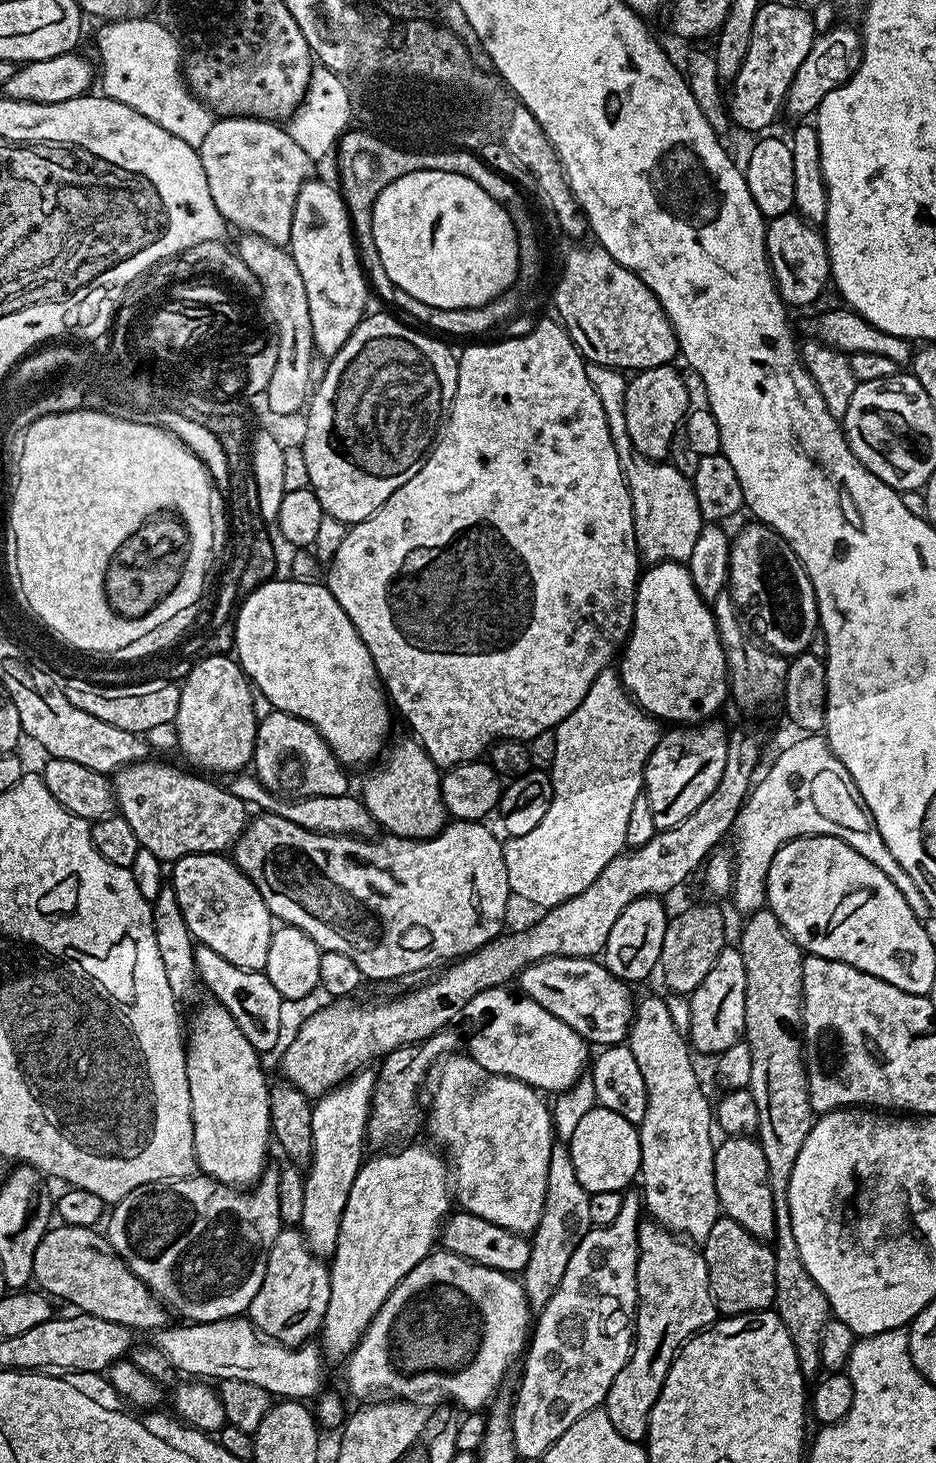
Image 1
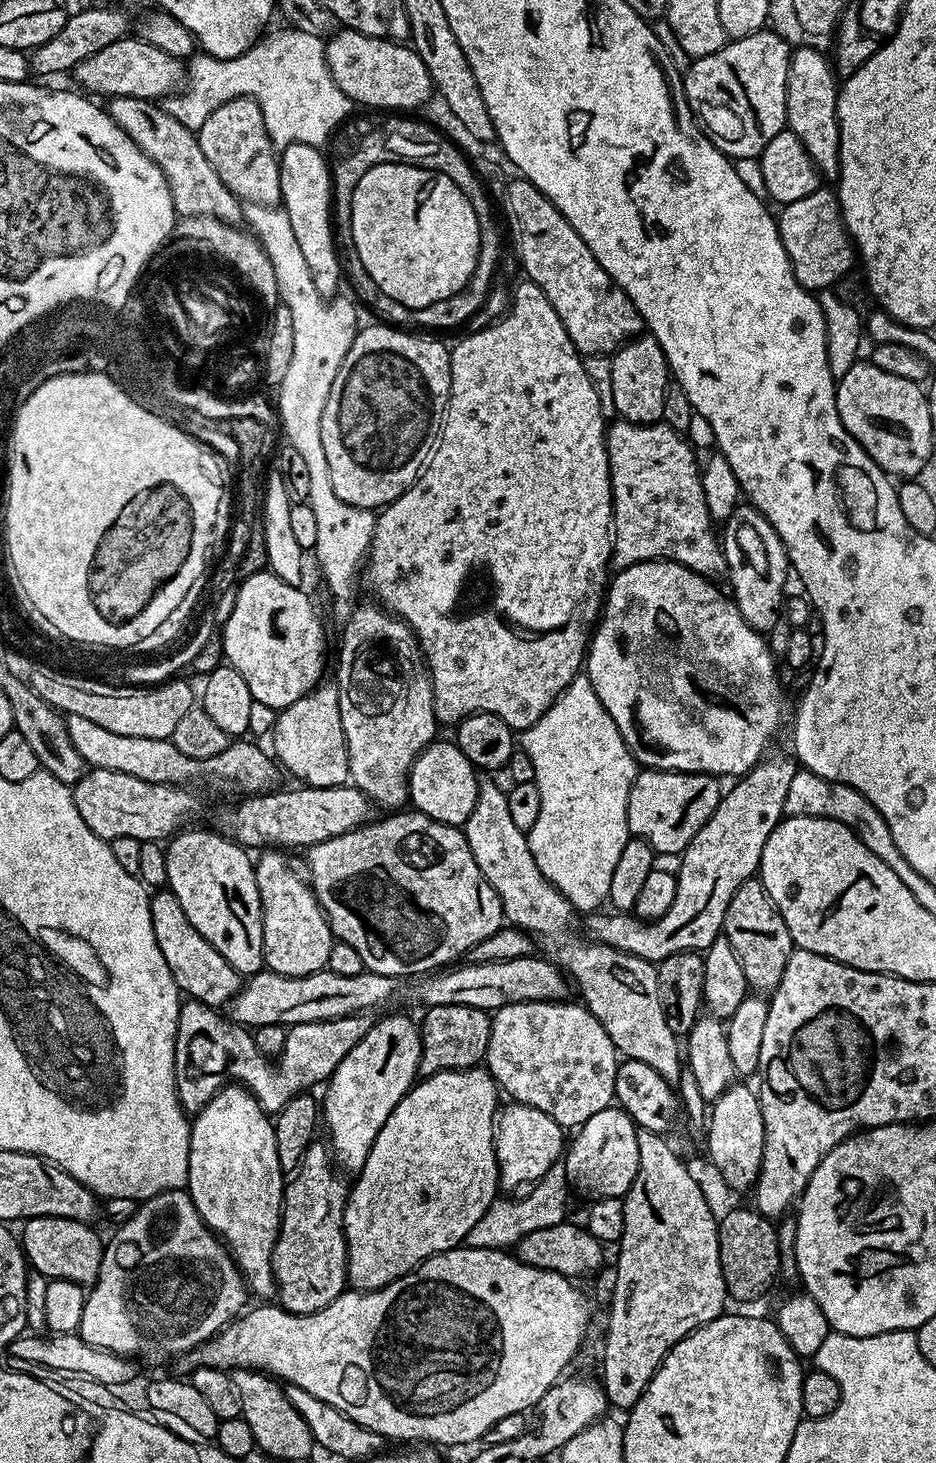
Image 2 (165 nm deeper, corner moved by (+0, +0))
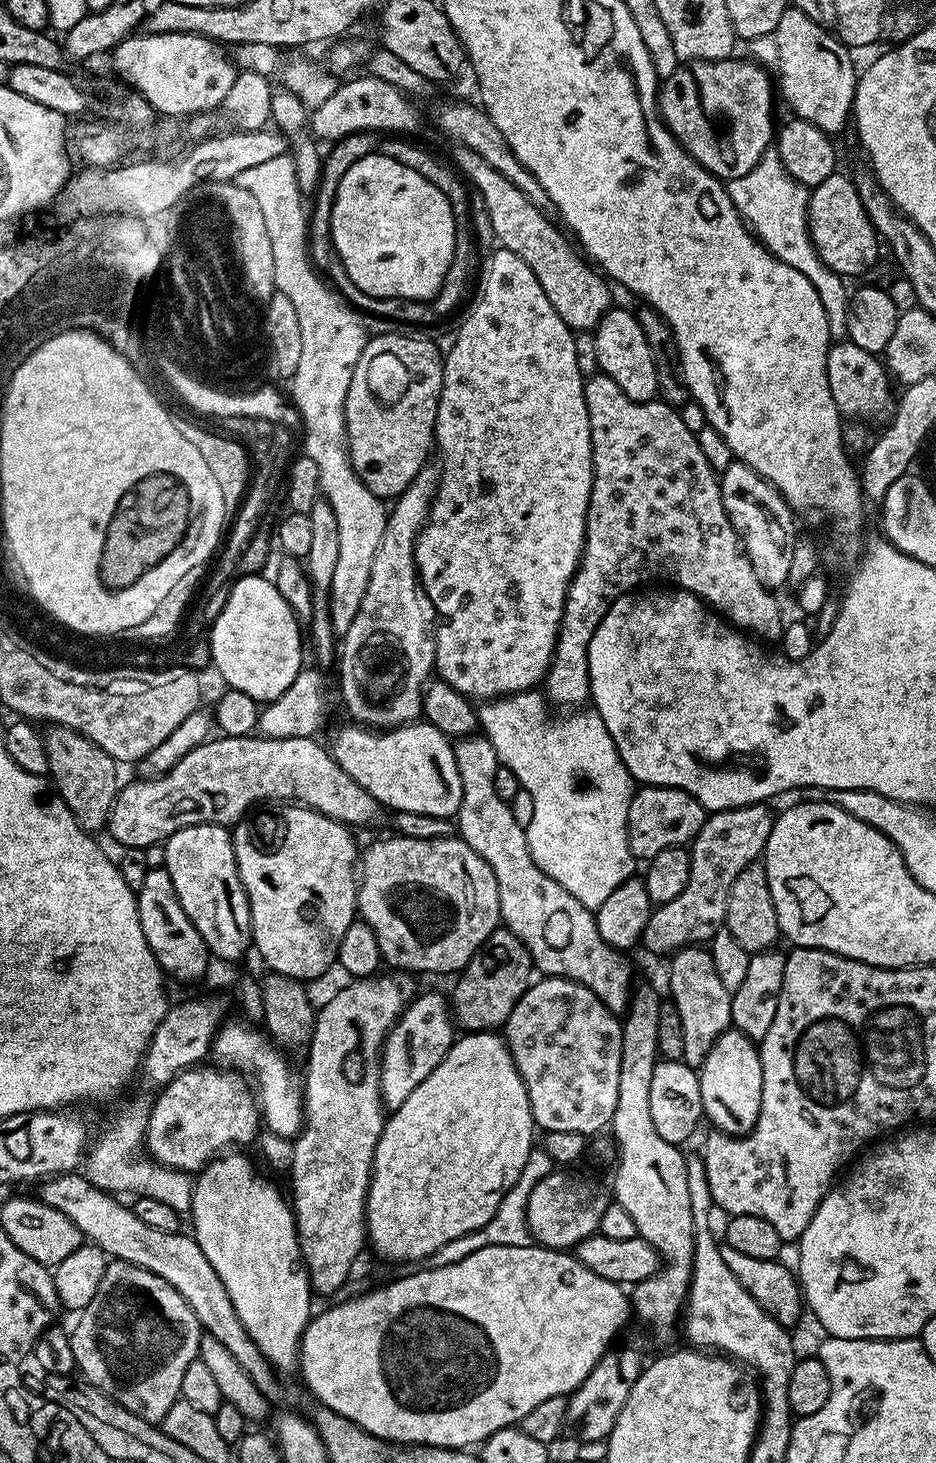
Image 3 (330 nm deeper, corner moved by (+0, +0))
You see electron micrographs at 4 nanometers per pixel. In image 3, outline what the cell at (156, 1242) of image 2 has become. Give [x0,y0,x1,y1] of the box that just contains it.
[70,1259,202,1424]

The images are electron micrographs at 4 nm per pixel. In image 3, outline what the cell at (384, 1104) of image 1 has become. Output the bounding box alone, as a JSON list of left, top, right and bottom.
[450,926,534,1032]

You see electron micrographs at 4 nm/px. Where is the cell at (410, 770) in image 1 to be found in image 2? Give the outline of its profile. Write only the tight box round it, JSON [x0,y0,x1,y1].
[334,604,438,810]

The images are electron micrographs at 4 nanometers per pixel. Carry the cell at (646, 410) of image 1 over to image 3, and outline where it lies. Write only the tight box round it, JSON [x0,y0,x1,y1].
[594,306,657,402]

